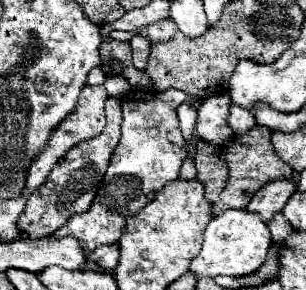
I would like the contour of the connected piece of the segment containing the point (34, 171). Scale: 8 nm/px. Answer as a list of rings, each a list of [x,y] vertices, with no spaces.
[[[94,85],[94,87],[84,87],[84,89],[82,89],[74,113],[70,113],[70,117],[66,117],[66,121],[62,121],[62,125],[58,125],[56,133],[50,135],[50,141],[46,143],[46,147],[42,149],[42,153],[38,153],[38,157],[34,157],[34,161],[30,163],[30,169],[28,169],[28,175],[26,175],[26,191],[38,189],[38,187],[46,181],[46,177],[50,175],[52,167],[54,167],[74,145],[78,145],[80,141],[92,139],[94,135],[102,133],[106,124],[104,112],[106,99],[108,99],[108,93],[106,93],[104,85]]]

